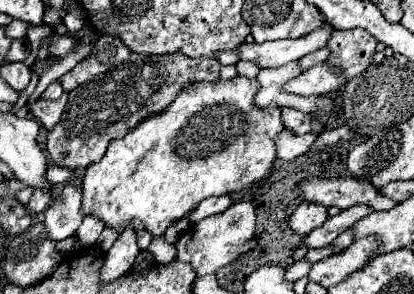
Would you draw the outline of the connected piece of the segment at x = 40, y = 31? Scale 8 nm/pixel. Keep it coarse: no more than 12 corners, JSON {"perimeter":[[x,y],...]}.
{"perimeter":[[48,25],[31,26],[27,39],[31,53],[24,61],[32,66],[37,58],[40,42],[52,29]]}

